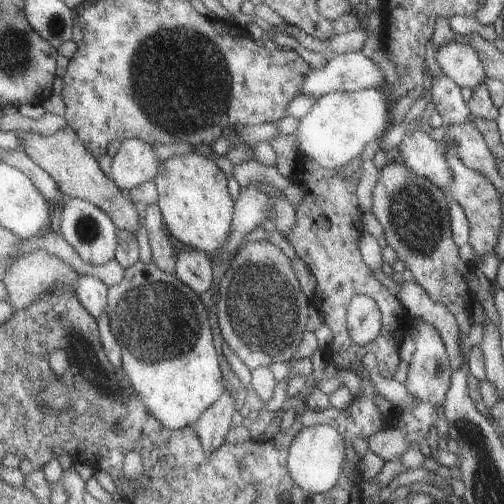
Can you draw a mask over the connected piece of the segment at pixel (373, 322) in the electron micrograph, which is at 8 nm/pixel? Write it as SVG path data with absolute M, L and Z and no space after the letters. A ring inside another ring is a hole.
M355 295L345 313L345 326L349 342L363 346L373 340L380 329L380 312L376 304L365 295Z

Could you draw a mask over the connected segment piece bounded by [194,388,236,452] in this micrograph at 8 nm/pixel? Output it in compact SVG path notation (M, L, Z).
M223 388L219 398L195 420L194 433L205 452L211 452L224 443L224 436L231 428L231 416L236 410L233 400L235 398L227 392L227 388Z

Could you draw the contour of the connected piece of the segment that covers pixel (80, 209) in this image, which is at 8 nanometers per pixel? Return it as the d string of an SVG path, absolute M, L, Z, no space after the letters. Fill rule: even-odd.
M68 197L64 201L62 212L59 216L60 235L75 250L83 262L97 266L108 263L114 258L117 229L114 227L111 219L102 210L99 210L99 208L86 200Z

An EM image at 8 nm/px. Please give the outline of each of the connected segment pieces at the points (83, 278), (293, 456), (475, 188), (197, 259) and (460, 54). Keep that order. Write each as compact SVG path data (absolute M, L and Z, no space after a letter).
M79 274L73 284L74 295L79 304L96 319L106 308L106 290L108 286L86 274Z
M311 425L302 428L288 445L285 457L287 474L295 486L307 492L309 496L327 492L337 482L341 472L345 458L343 442L341 435L332 426Z
M445 146L445 160L447 160L447 168L451 170L451 182L447 184L447 188L443 192L448 199L459 204L465 213L469 228L467 244L473 249L475 258L485 256L493 250L495 240L499 236L499 228L501 228L501 204L499 200L501 200L501 194L483 174L467 168L457 158L455 150L449 146Z
M195 249L176 252L174 256L174 276L195 294L203 294L211 286L210 257Z
M452 40L435 47L434 57L442 74L460 87L473 89L486 77L477 54L468 44Z

